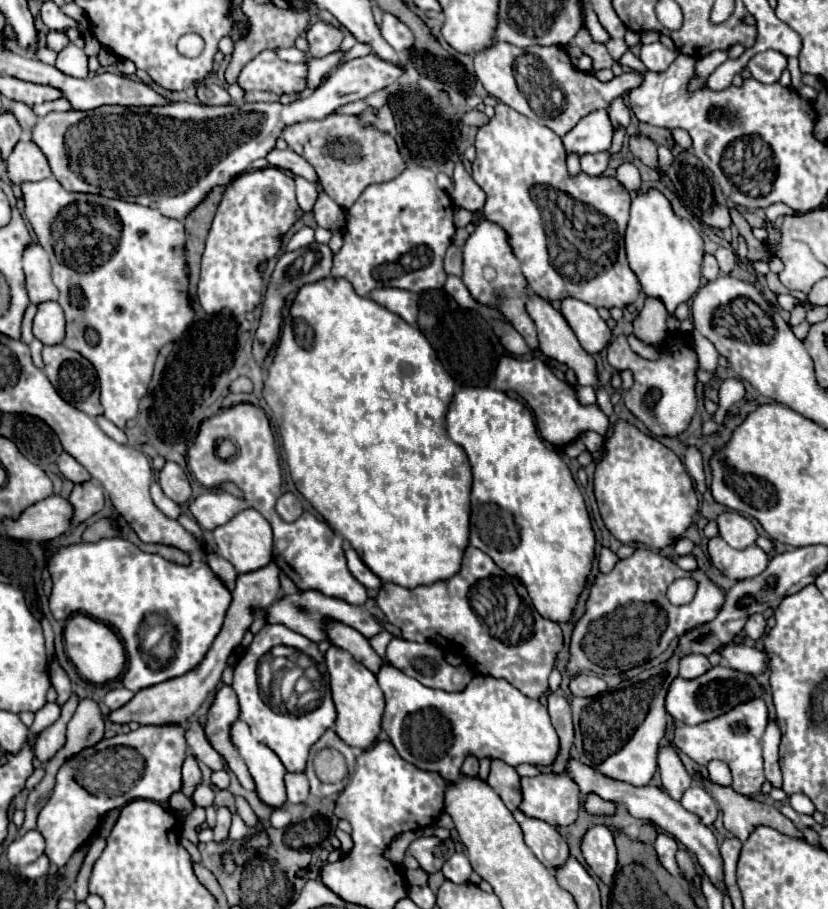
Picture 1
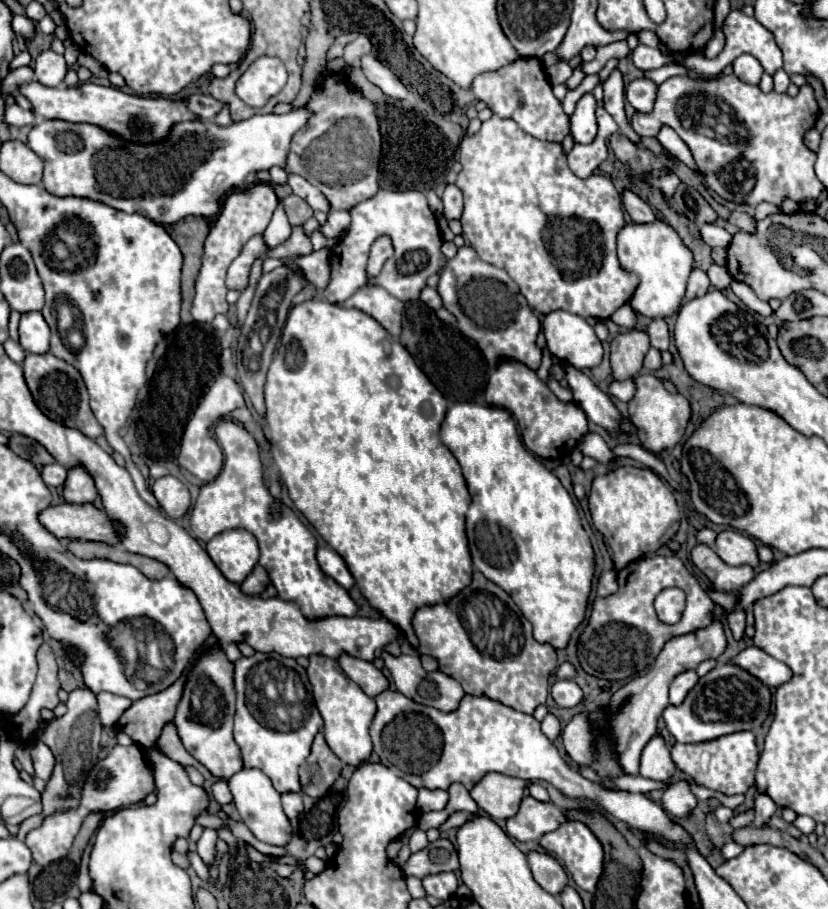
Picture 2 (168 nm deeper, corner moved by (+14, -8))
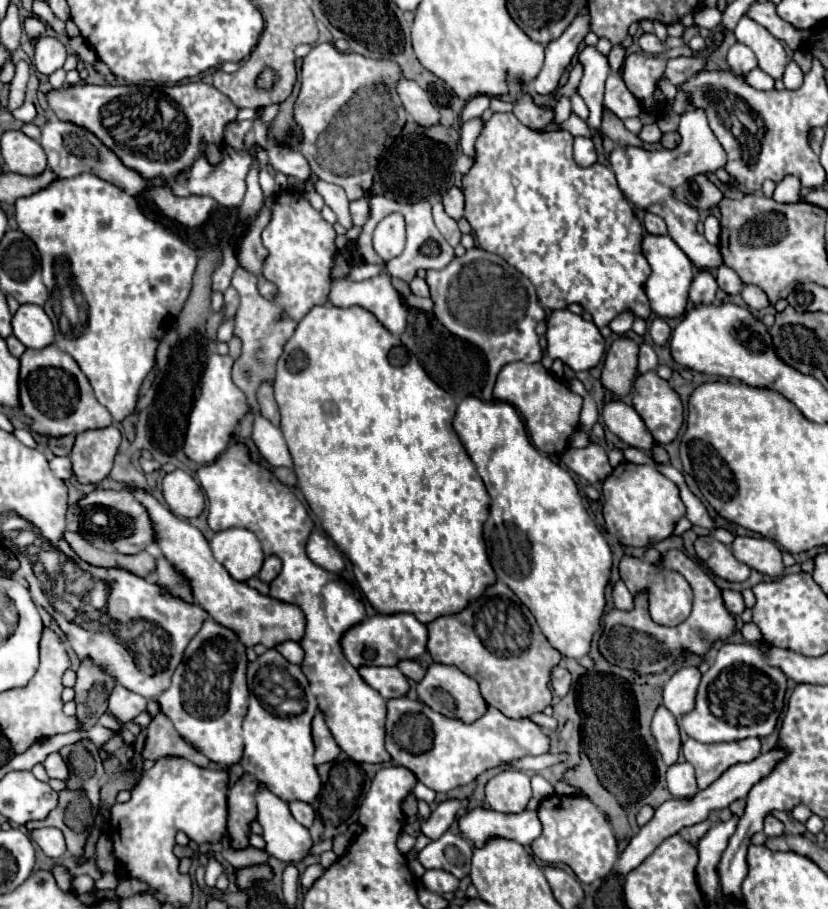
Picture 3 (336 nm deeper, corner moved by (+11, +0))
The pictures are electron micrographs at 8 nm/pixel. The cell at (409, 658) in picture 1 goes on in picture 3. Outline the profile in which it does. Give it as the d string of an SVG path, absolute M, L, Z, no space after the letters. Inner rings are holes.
M431 664L427 668L425 676L415 684L415 690L417 690L419 700L423 700L435 712L441 712L441 714L445 714L449 718L459 718L459 720L463 720L467 724L475 722L487 710L487 702L483 700L475 680L471 680L467 674L459 672L455 666Z

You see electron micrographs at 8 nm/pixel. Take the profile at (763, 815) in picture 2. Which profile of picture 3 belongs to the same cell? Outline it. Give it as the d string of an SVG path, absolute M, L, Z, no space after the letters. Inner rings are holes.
M767 814L765 816L765 828L763 828L763 832L767 836L781 836L785 832L785 826L773 814Z

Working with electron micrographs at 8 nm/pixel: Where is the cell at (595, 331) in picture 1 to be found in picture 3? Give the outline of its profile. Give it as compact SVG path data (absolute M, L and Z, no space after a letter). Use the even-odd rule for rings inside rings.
M567 308L551 312L547 320L547 354L553 360L559 358L567 366L571 366L575 372L579 372L579 370L591 370L593 366L597 366L599 360L603 358L603 352L605 352L605 340L593 322L583 320L581 316L573 314Z

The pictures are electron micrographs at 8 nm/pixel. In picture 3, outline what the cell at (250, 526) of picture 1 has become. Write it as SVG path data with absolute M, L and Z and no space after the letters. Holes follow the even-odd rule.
M227 528L213 536L211 540L213 556L227 568L231 578L247 582L257 576L265 556L259 540L253 532L245 528Z

